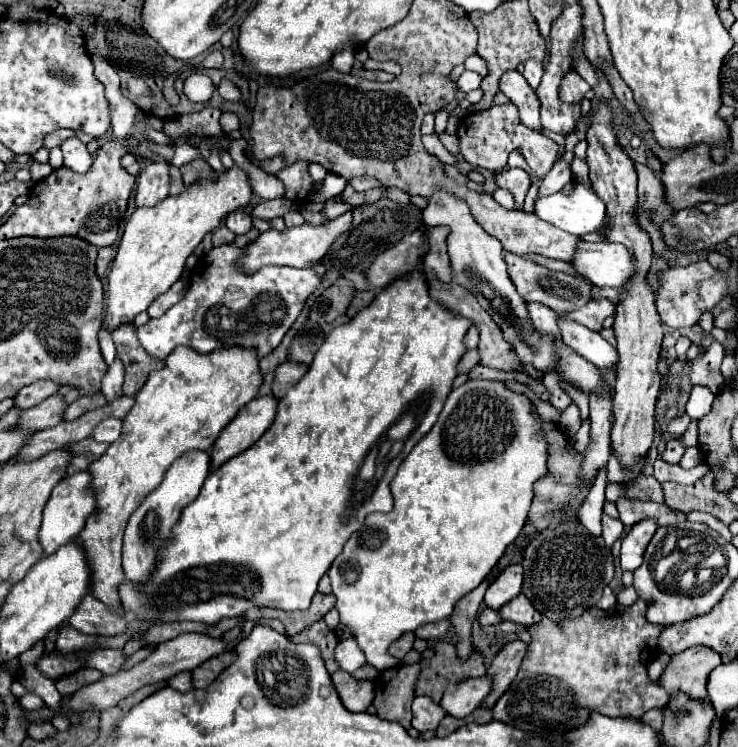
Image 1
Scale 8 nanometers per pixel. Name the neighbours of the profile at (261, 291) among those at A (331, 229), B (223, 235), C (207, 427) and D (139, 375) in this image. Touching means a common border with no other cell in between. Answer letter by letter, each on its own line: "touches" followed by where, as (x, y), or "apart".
A: touches (268, 265)
B: touches (223, 244)
C: touches (213, 349)
D: touches (144, 348)

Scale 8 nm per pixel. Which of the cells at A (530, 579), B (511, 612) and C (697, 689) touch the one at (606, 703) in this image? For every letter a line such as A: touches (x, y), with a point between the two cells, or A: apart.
A: touches (568, 618)
B: touches (535, 623)
C: touches (663, 688)

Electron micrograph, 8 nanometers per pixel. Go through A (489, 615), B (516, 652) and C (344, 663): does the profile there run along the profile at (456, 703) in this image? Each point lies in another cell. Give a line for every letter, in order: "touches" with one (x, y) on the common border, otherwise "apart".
A: apart
B: touches (490, 690)
C: apart

